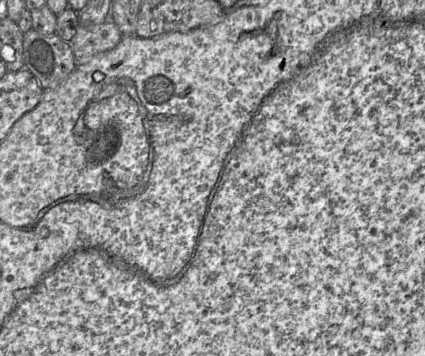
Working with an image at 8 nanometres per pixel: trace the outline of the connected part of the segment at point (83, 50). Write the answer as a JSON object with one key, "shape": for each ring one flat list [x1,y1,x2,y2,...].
{"shape":[[112,20,98,25,79,24,77,32,70,42,76,66,86,64,95,56,110,51,118,45,122,36]]}

